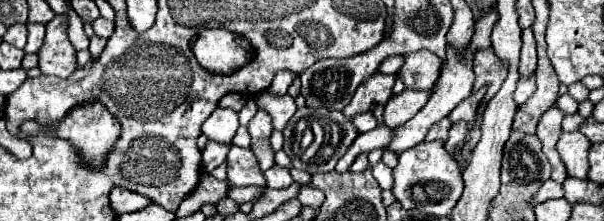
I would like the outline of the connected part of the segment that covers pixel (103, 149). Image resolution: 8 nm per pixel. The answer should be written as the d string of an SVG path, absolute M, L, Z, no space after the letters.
M95 101L95 103L79 103L63 119L59 119L55 123L49 123L49 125L43 125L43 123L39 123L35 119L27 119L27 121L21 123L19 129L23 133L31 135L31 137L45 133L45 135L53 135L53 137L69 141L77 149L79 157L83 159L83 165L87 169L91 169L91 171L101 171L105 167L109 151L113 149L113 145L121 137L121 123L119 123L119 119L115 115L109 115L107 107L103 103L99 103L99 101Z

